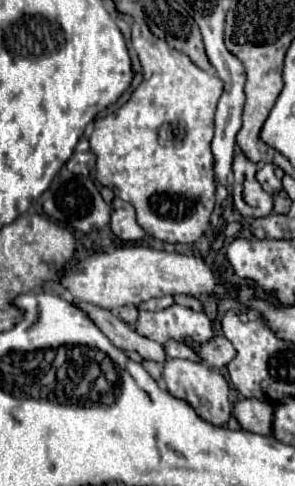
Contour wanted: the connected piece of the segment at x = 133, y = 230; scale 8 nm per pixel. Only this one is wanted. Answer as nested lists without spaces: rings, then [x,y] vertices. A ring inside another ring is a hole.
[[[120,198],[112,200],[112,232],[124,240],[124,242],[134,242],[144,236],[144,230],[136,222],[136,212],[128,202],[122,202]]]

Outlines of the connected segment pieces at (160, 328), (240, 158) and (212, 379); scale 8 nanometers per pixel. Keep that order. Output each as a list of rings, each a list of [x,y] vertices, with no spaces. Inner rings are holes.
[[[178,304],[158,312],[138,310],[136,332],[160,344],[168,340],[184,342],[188,338],[196,346],[202,346],[214,338],[212,322],[204,312],[194,312]]]
[[[238,150],[232,164],[232,200],[244,218],[262,218],[272,214],[272,196],[260,186],[256,172],[258,164],[248,160],[246,154]]]
[[[168,358],[166,364],[164,364],[164,374],[162,376],[164,376],[164,382],[168,386],[168,392],[174,398],[180,398],[180,400],[188,402],[202,420],[206,420],[210,424],[216,424],[216,426],[224,426],[230,420],[230,416],[232,416],[232,404],[228,400],[230,388],[228,388],[228,382],[224,380],[222,374],[210,370],[206,364],[200,364],[200,362]]]

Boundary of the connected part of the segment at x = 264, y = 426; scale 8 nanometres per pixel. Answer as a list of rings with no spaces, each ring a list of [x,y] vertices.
[[[258,398],[242,400],[242,402],[234,404],[234,414],[244,430],[250,430],[250,432],[262,434],[262,436],[268,436],[272,432],[274,408],[268,402],[262,402]]]

